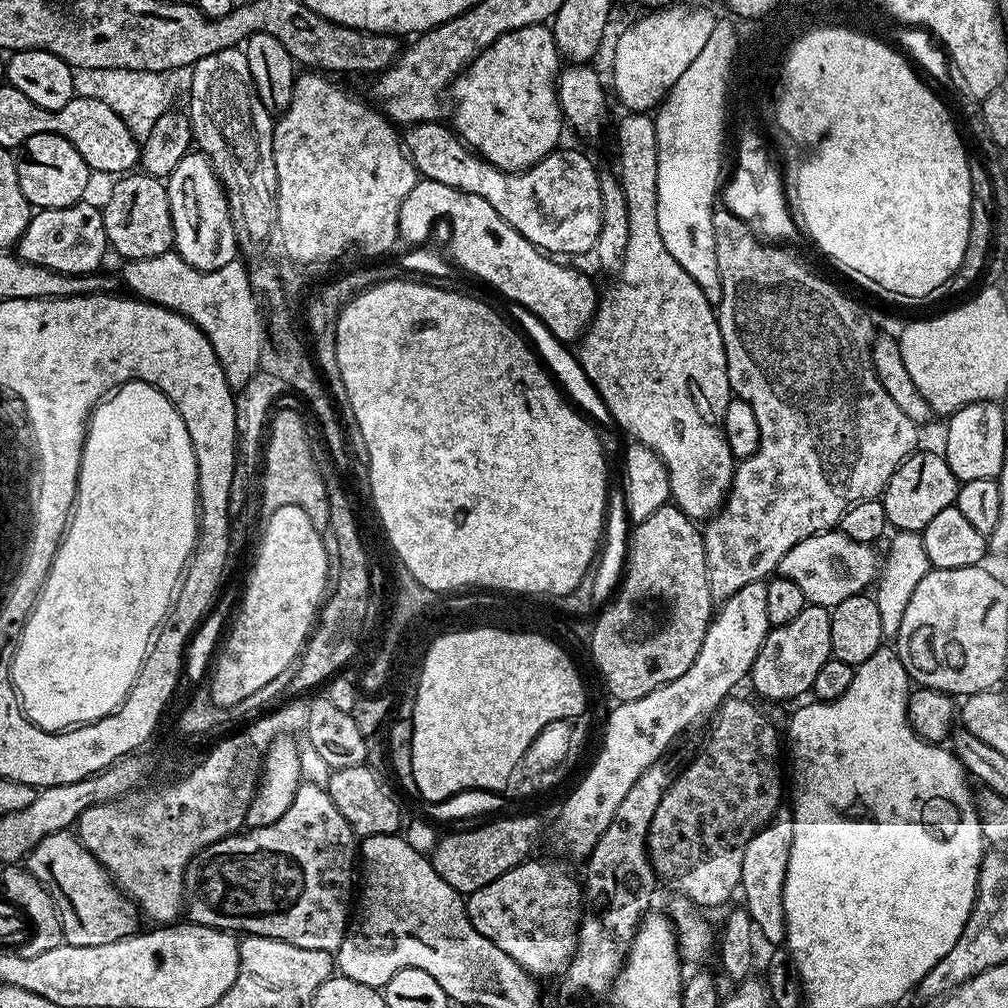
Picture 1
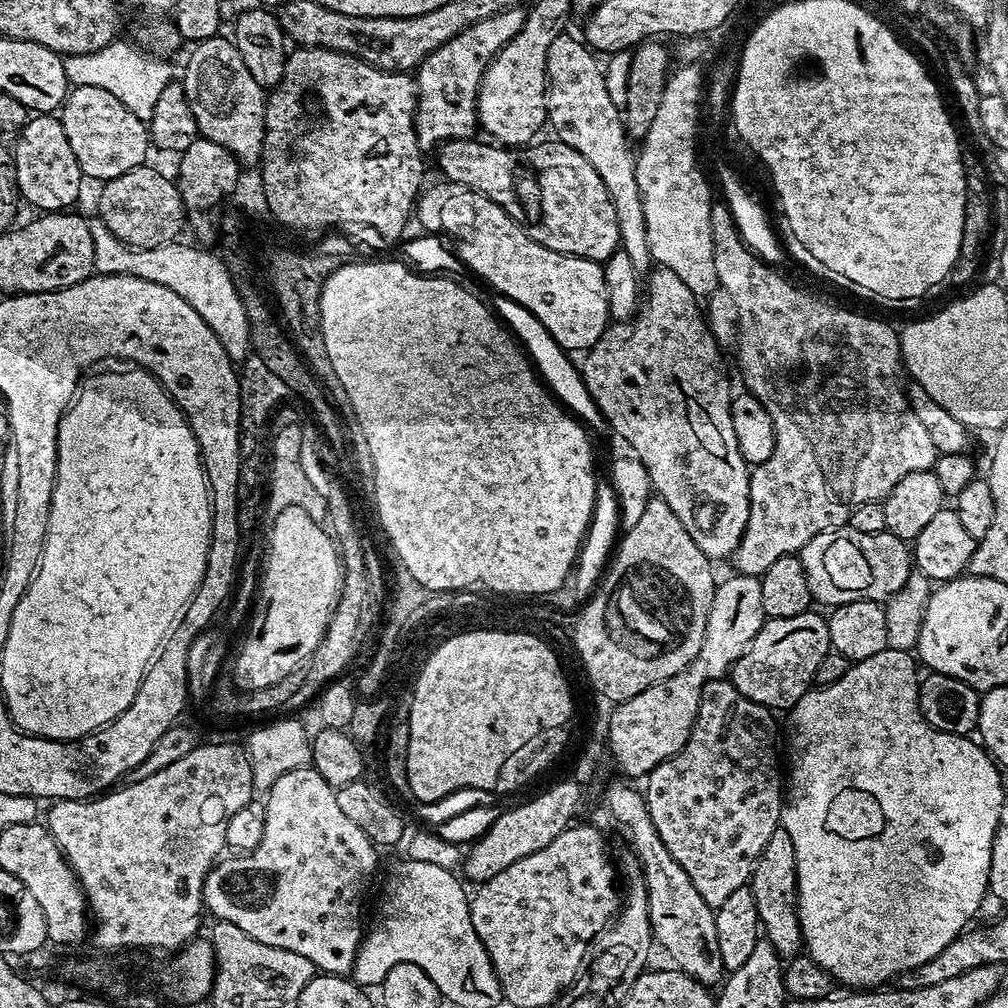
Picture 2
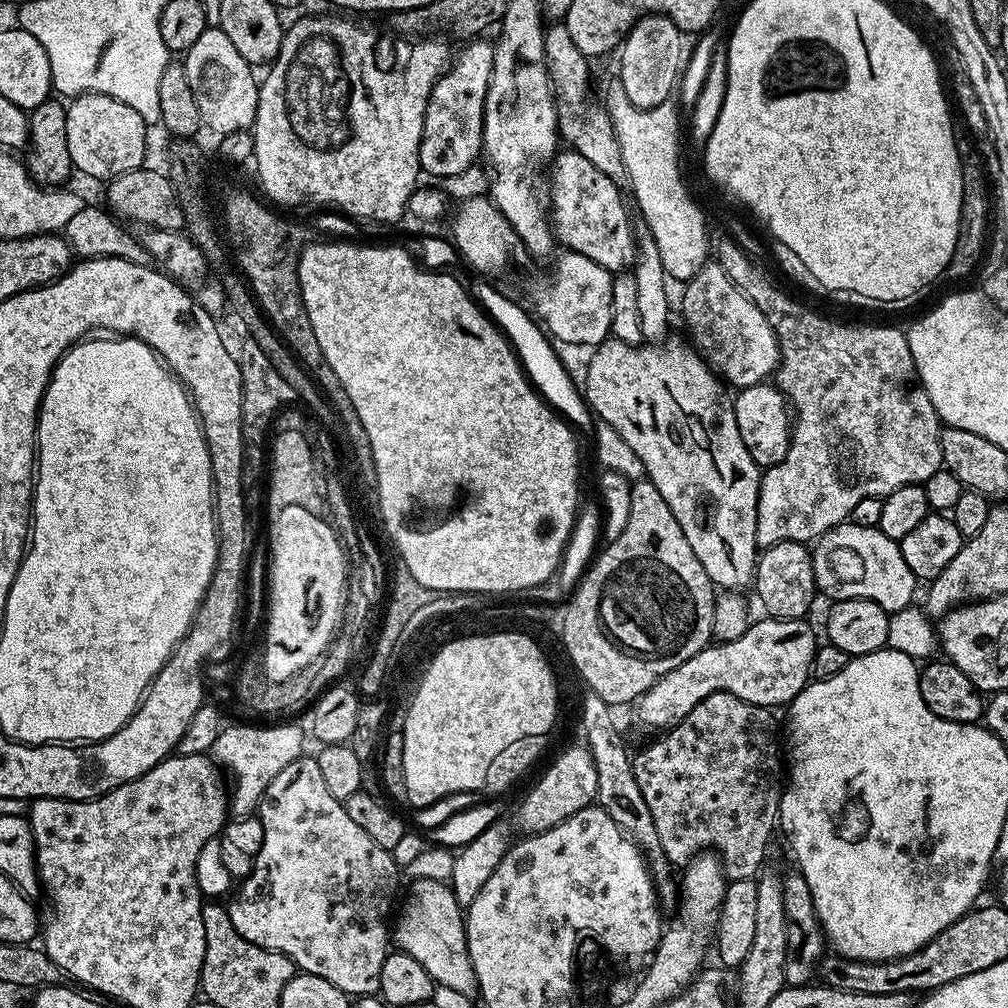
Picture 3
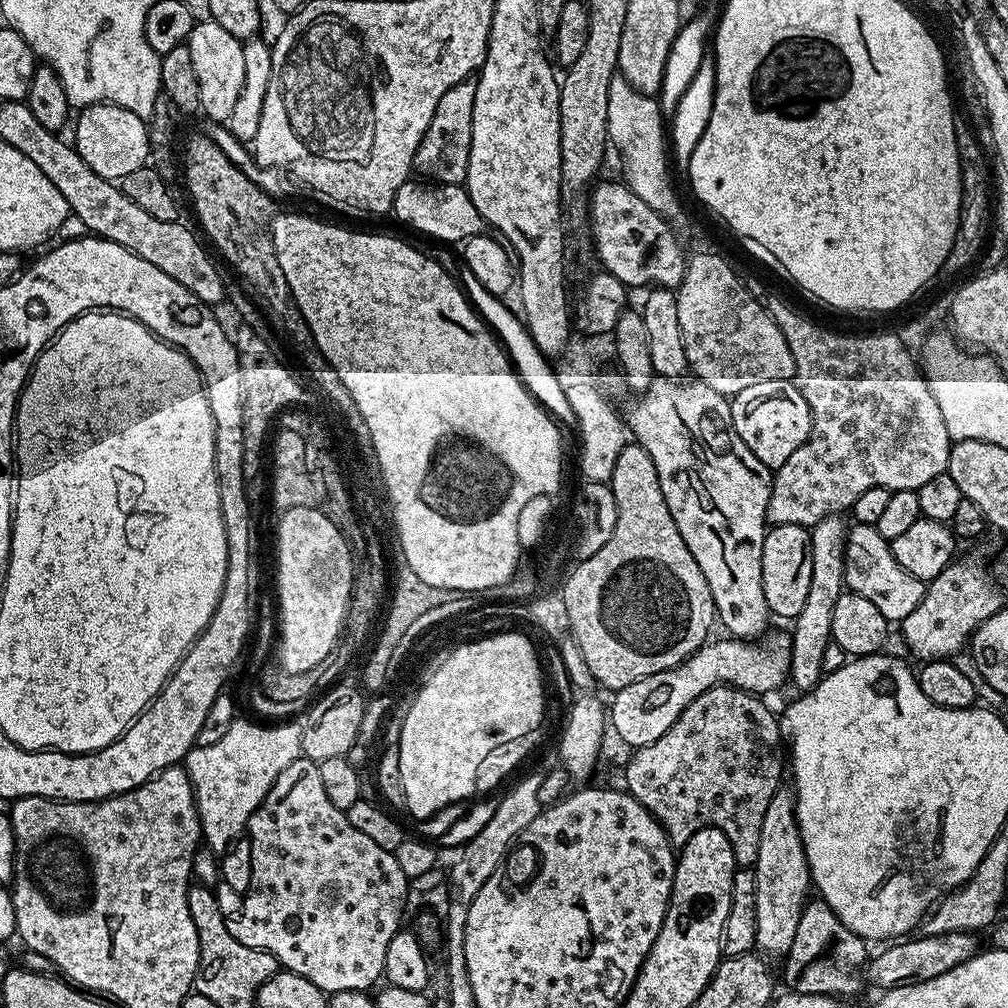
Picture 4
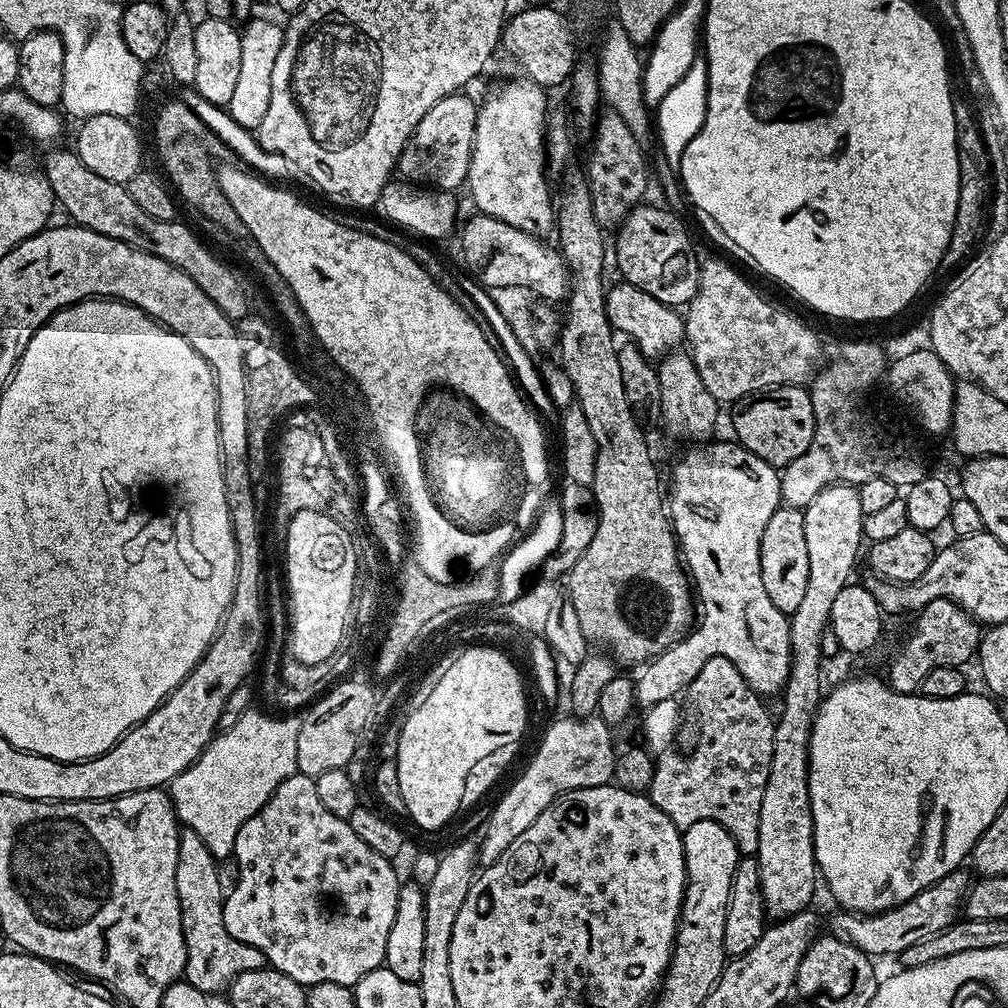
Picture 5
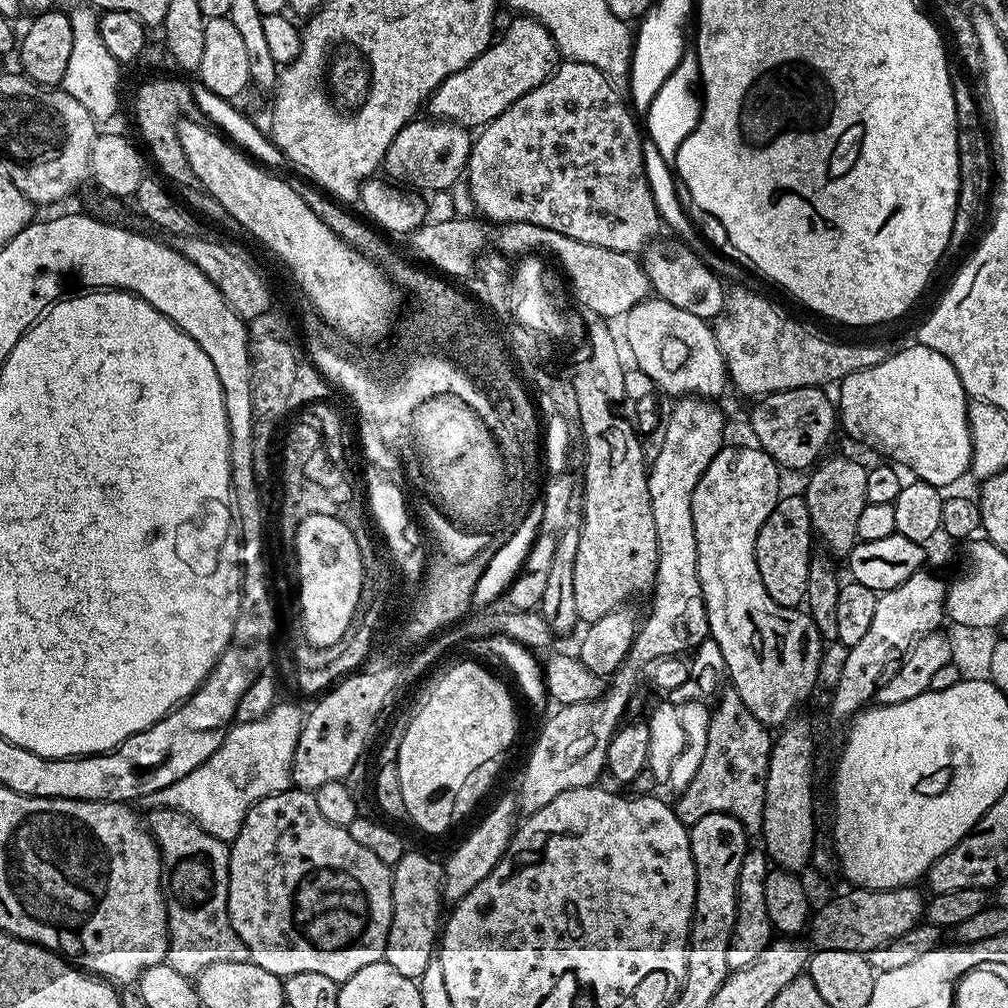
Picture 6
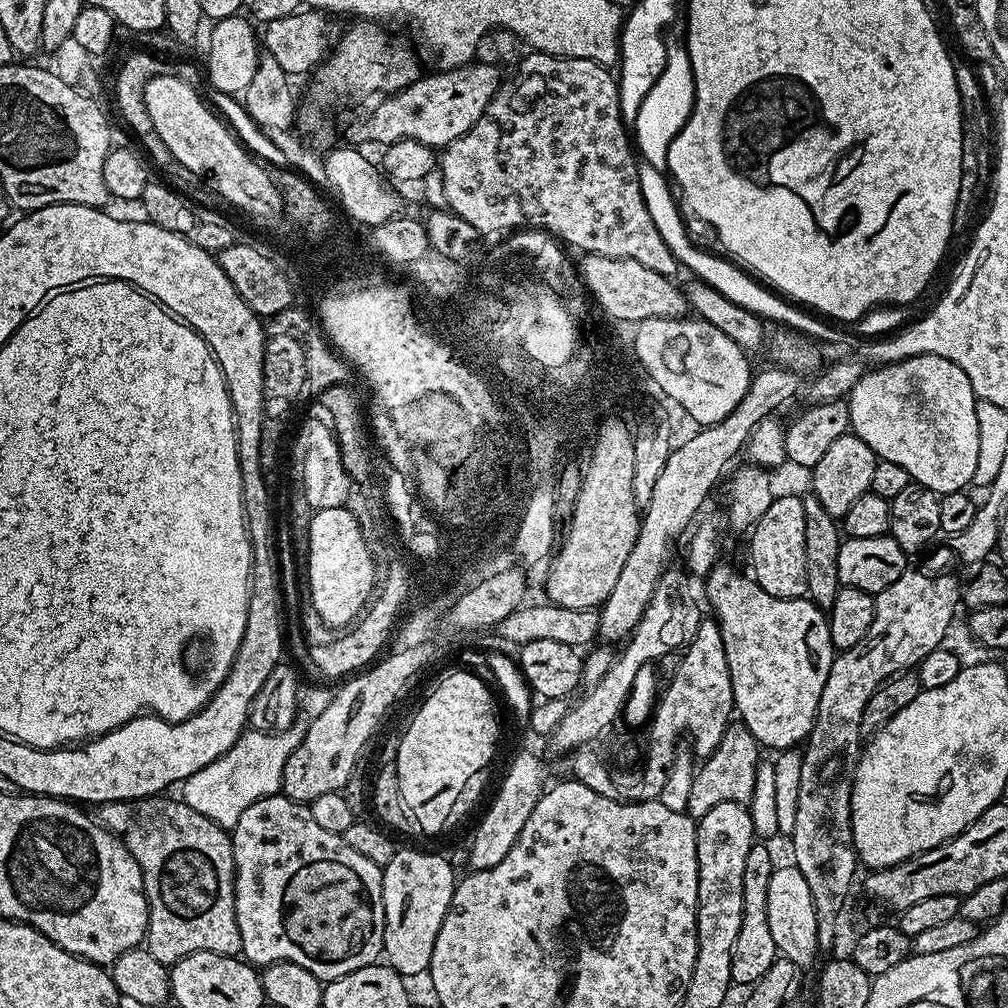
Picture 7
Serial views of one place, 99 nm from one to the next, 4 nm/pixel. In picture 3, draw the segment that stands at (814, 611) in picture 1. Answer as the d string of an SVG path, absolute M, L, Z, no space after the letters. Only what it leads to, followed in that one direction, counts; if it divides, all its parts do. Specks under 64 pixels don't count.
M763 617L764 620L753 621L747 631L736 639L709 644L693 658L688 658L682 665L675 667L664 675L635 701L637 720L646 728L666 730L680 721L711 693L726 692L734 694L742 701L750 702L759 708L775 709L774 706L785 707L790 704L811 677L813 656L818 647L818 639L807 619L782 620L776 617Z

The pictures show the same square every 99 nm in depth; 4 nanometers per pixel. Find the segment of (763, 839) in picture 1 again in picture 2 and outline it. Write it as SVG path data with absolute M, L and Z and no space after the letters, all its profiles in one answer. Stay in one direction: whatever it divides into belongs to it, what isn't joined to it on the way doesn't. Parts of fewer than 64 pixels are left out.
M782 826L770 834L770 842L766 842L766 850L762 850L752 871L750 887L754 906L758 906L763 939L771 942L781 961L787 962L801 955L800 919L796 909L796 855L794 842L790 842L790 834L786 834Z

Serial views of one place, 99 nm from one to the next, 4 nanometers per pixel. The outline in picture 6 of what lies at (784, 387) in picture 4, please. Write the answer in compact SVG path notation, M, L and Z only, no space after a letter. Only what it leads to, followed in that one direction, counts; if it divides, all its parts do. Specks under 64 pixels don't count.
M823 387L791 388L785 392L769 392L767 396L757 399L752 408L752 432L756 435L755 443L770 458L780 465L781 469L811 469L825 455L824 447L832 440L832 431L838 428L838 408L827 396Z

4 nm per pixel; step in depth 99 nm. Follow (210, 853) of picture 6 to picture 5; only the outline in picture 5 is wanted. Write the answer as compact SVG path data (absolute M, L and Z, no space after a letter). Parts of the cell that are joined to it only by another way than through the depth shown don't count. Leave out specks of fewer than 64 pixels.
M184 830L178 842L178 906L182 910L182 930L186 938L188 953L183 979L198 990L209 994L223 993L232 980L250 970L265 967L262 950L238 942L224 925L224 898L226 888L220 885L221 865L206 850L206 842L198 834Z

